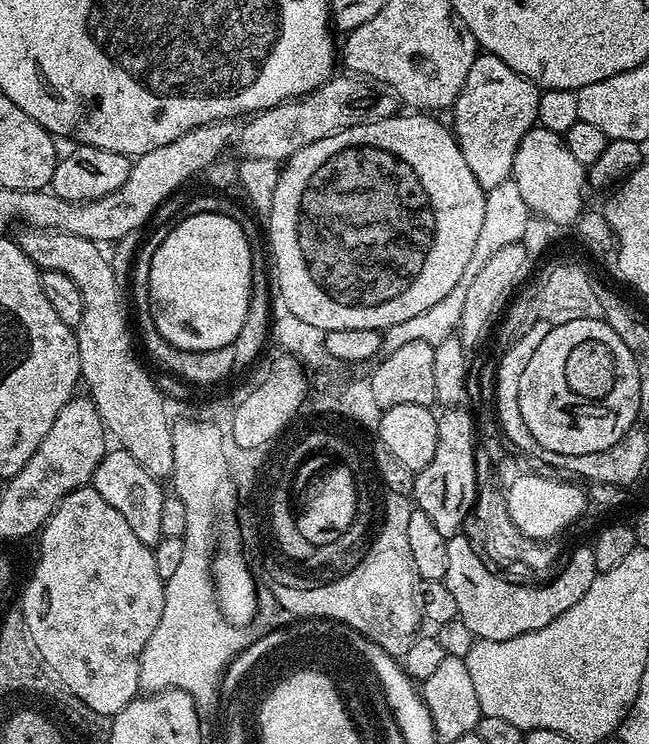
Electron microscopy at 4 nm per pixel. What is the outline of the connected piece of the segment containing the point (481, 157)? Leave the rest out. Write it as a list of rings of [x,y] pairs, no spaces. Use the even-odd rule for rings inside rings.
[[[491,54],[477,55],[451,109],[450,124],[462,150],[462,158],[466,160],[466,166],[470,166],[470,174],[478,178],[478,186],[487,190],[511,177],[518,142],[522,142],[530,129],[537,127],[540,94],[541,89],[522,74],[510,70],[502,58]]]

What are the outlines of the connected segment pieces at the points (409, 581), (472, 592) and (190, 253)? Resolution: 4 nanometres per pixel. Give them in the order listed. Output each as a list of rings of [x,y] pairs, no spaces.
[[[385,491],[384,495],[384,521],[368,548],[368,553],[349,570],[345,576],[332,580],[329,584],[320,584],[299,588],[298,586],[275,587],[271,599],[280,603],[284,612],[289,612],[292,618],[303,620],[335,620],[338,623],[352,627],[354,631],[361,632],[370,642],[382,646],[386,654],[402,658],[406,650],[410,650],[410,642],[414,642],[421,631],[422,617],[414,606],[414,586],[418,579],[414,570],[414,558],[410,555],[410,545],[406,543],[406,525],[410,522],[414,504],[411,499],[402,494]]]
[[[457,534],[448,537],[446,555],[447,565],[443,582],[450,590],[450,594],[454,594],[454,602],[458,602],[456,615],[462,622],[466,622],[466,626],[470,626],[473,637],[481,640],[509,640],[518,638],[527,632],[542,630],[542,626],[550,626],[550,622],[554,622],[554,618],[558,618],[558,614],[566,614],[566,610],[570,610],[570,606],[574,606],[574,602],[578,602],[578,598],[582,598],[582,594],[586,594],[586,590],[590,590],[590,582],[594,582],[594,578],[598,574],[594,566],[594,554],[591,547],[588,546],[574,549],[572,561],[549,584],[540,584],[537,588],[532,584],[511,584],[510,581],[495,576],[487,568],[489,565],[486,563],[485,557],[472,547],[472,542],[467,535]]]
[[[193,211],[192,216],[185,218],[181,224],[173,223],[167,233],[163,233],[158,250],[150,262],[150,282],[148,283],[148,306],[154,318],[154,326],[170,346],[178,346],[178,350],[218,350],[222,346],[230,346],[238,338],[238,330],[242,330],[242,322],[246,322],[246,314],[252,297],[252,247],[243,233],[242,226],[232,218],[220,212]]]

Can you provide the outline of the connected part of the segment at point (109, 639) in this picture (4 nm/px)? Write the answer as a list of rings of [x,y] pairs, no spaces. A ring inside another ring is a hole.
[[[91,486],[74,489],[72,493],[61,500],[53,510],[52,516],[44,524],[38,539],[40,539],[40,557],[36,560],[36,569],[33,571],[31,569],[28,576],[32,587],[28,590],[27,597],[28,623],[31,624],[33,636],[36,637],[38,650],[44,652],[44,656],[48,657],[52,665],[55,665],[64,688],[99,714],[115,717],[116,713],[122,711],[131,700],[136,699],[141,691],[138,662],[142,658],[142,650],[146,646],[146,642],[150,642],[150,634],[154,634],[154,626],[158,626],[158,618],[162,618],[165,580],[158,578],[158,570],[154,567],[152,548],[137,538],[134,530],[130,530],[126,518],[122,518],[122,514],[118,514],[118,510],[114,510],[114,506],[110,506],[110,502],[106,502],[106,498],[102,498],[102,494],[98,494],[98,490]]]

